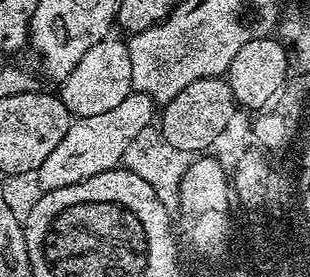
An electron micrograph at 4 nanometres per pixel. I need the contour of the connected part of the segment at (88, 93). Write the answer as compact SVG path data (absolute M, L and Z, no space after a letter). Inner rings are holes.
M109 36L102 42L95 43L79 59L78 65L71 71L64 81L61 81L61 90L58 95L69 113L80 119L103 111L112 110L127 98L131 91L133 70L130 65L130 54L127 43Z

